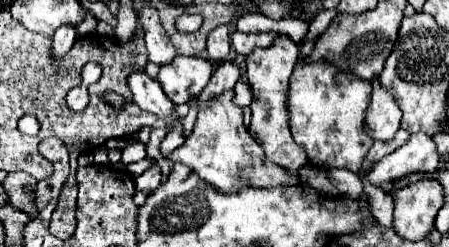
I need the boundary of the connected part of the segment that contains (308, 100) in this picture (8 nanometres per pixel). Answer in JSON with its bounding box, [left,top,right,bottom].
[288,39,372,173]

